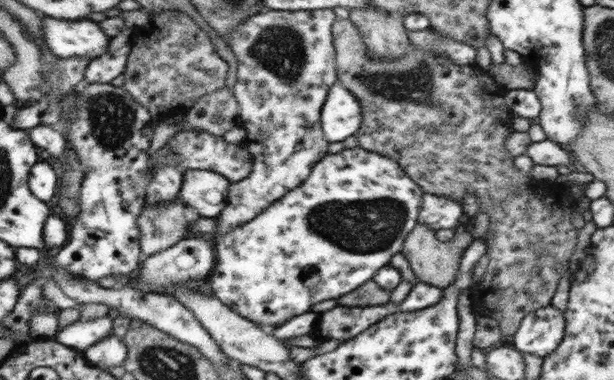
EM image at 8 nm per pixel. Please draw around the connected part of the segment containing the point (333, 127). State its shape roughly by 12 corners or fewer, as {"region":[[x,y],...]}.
{"region":[[339,82],[328,91],[320,123],[329,143],[355,135],[360,102]]}

